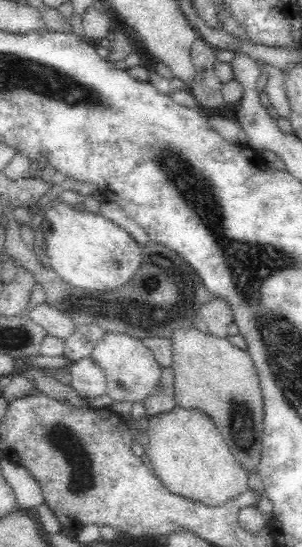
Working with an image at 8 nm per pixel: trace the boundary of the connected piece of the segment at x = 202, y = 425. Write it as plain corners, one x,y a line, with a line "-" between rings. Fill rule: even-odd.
176,405
169,411
149,416
150,444
147,447
155,474
181,495
218,504
248,488
247,468
236,459
215,421
199,407

